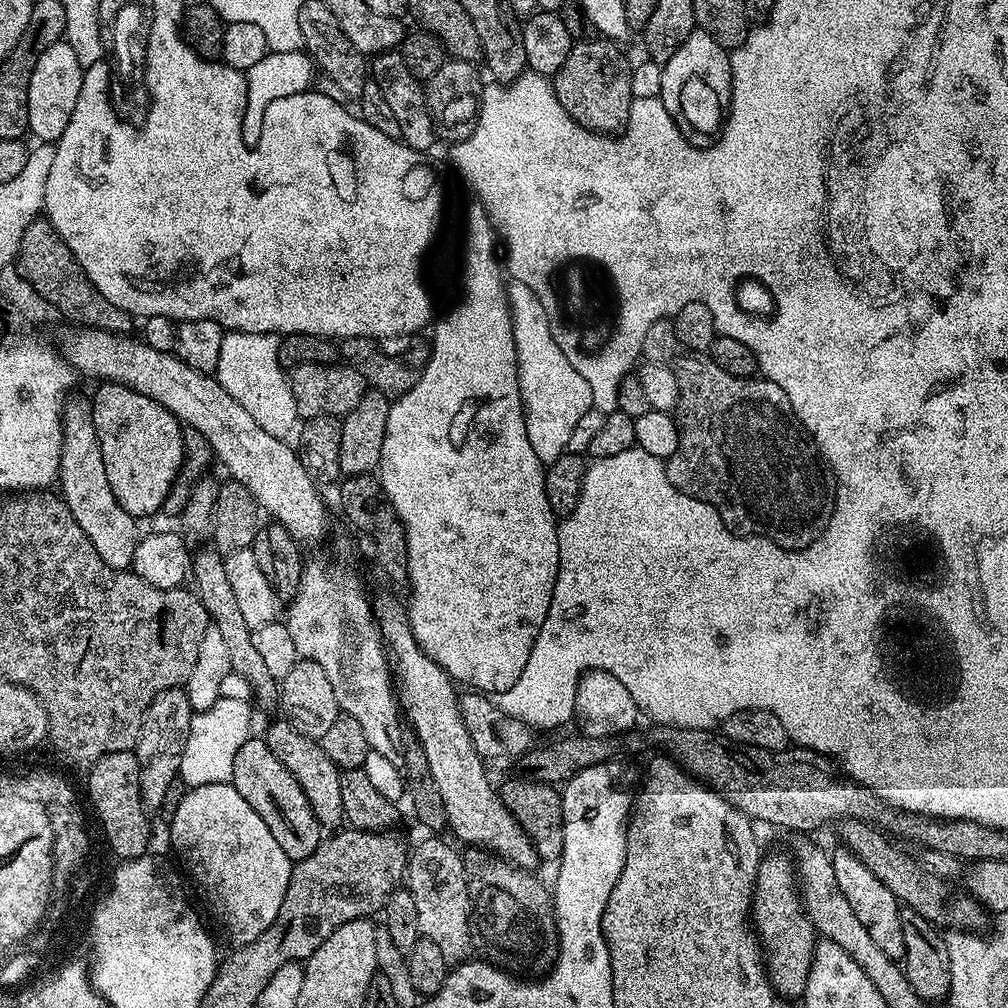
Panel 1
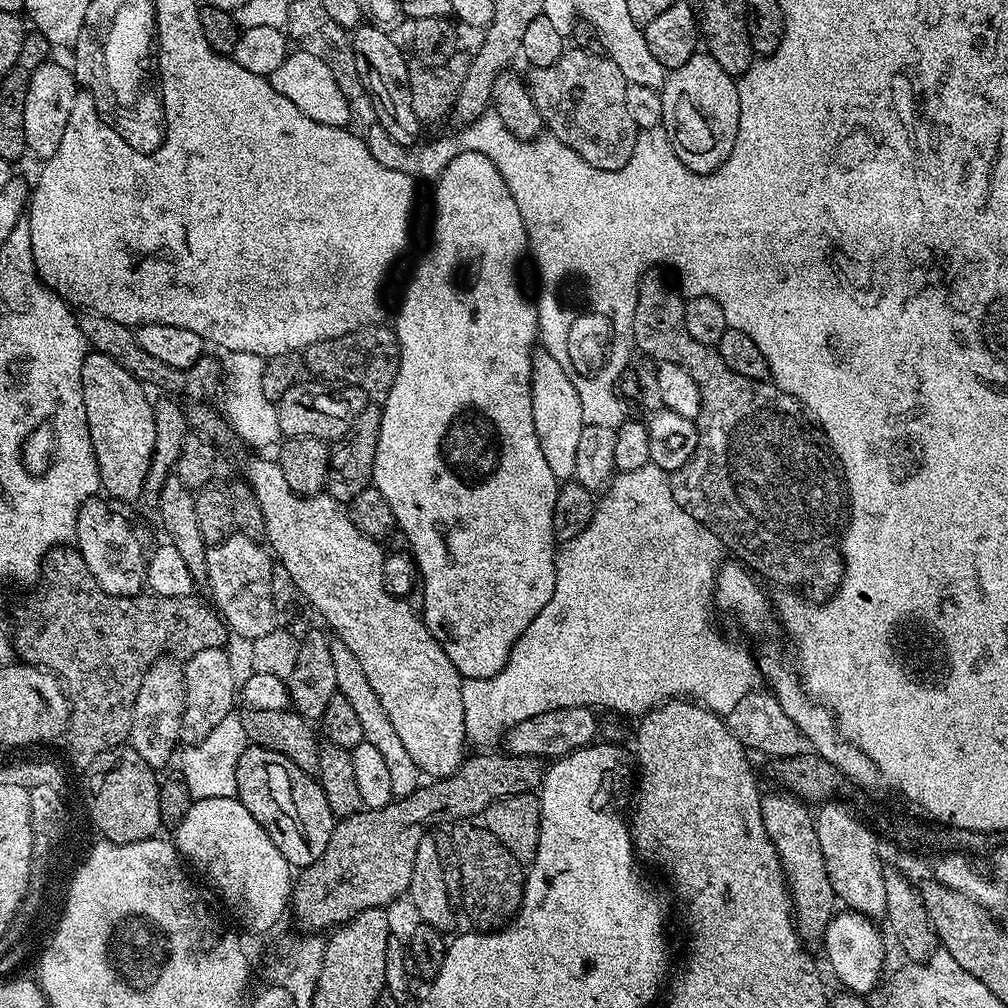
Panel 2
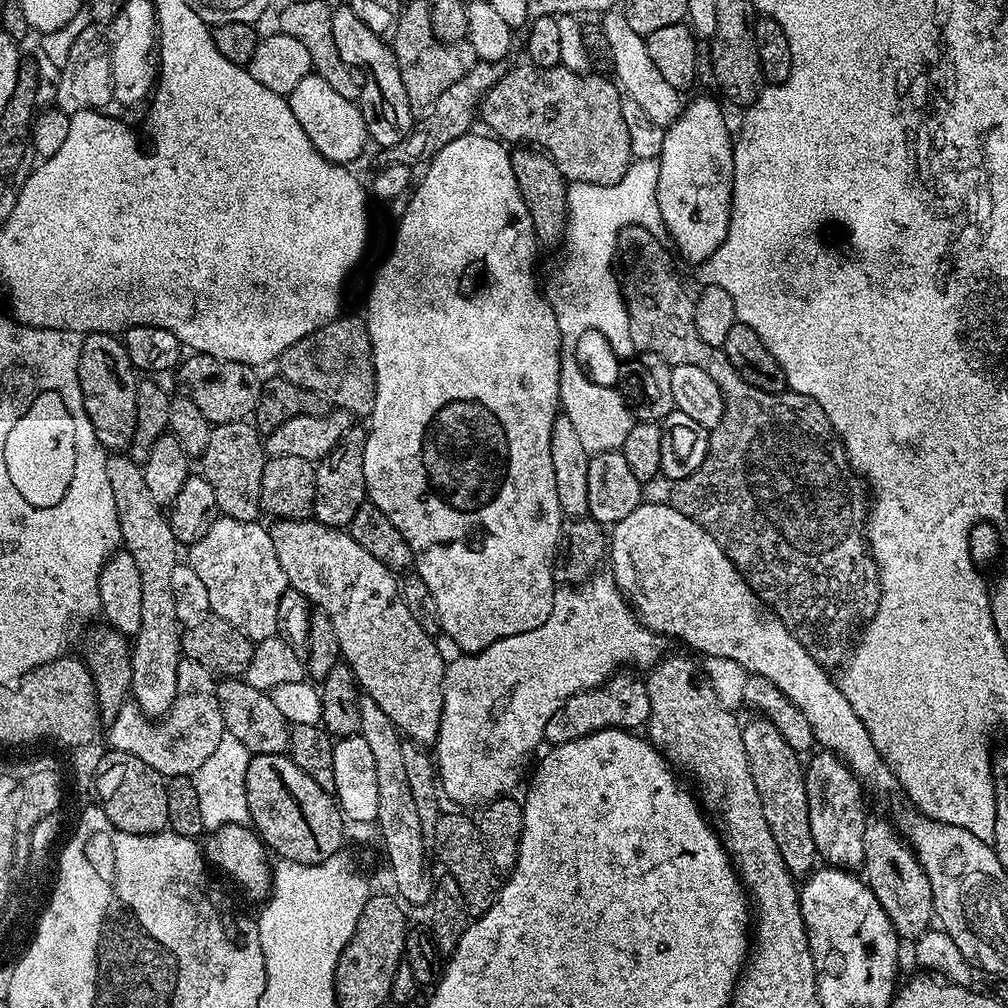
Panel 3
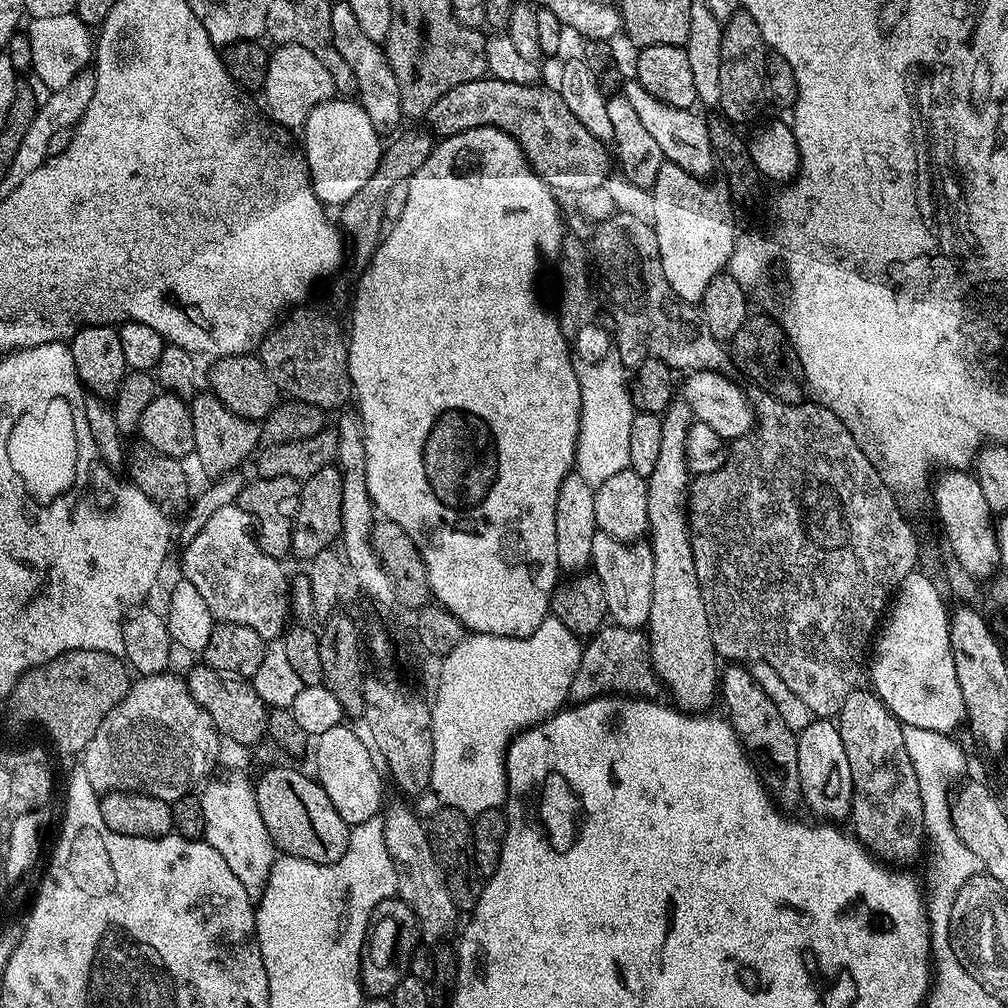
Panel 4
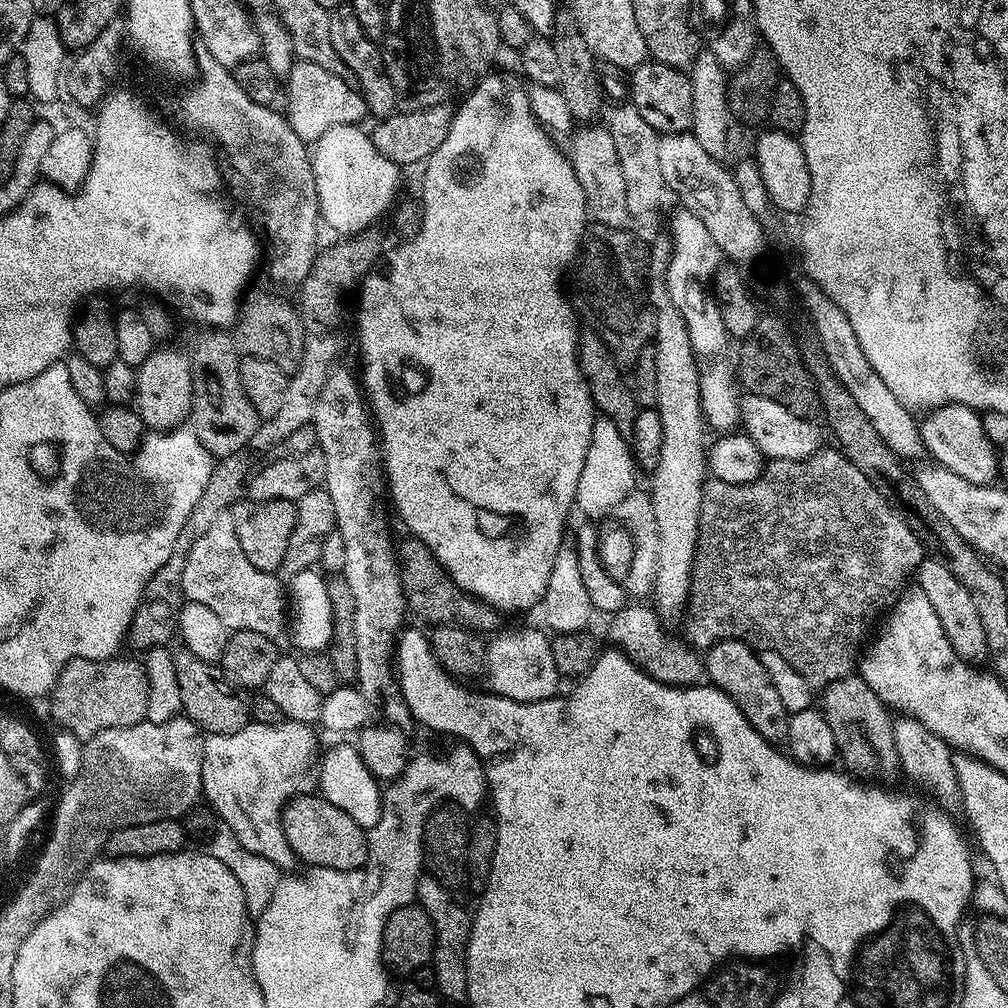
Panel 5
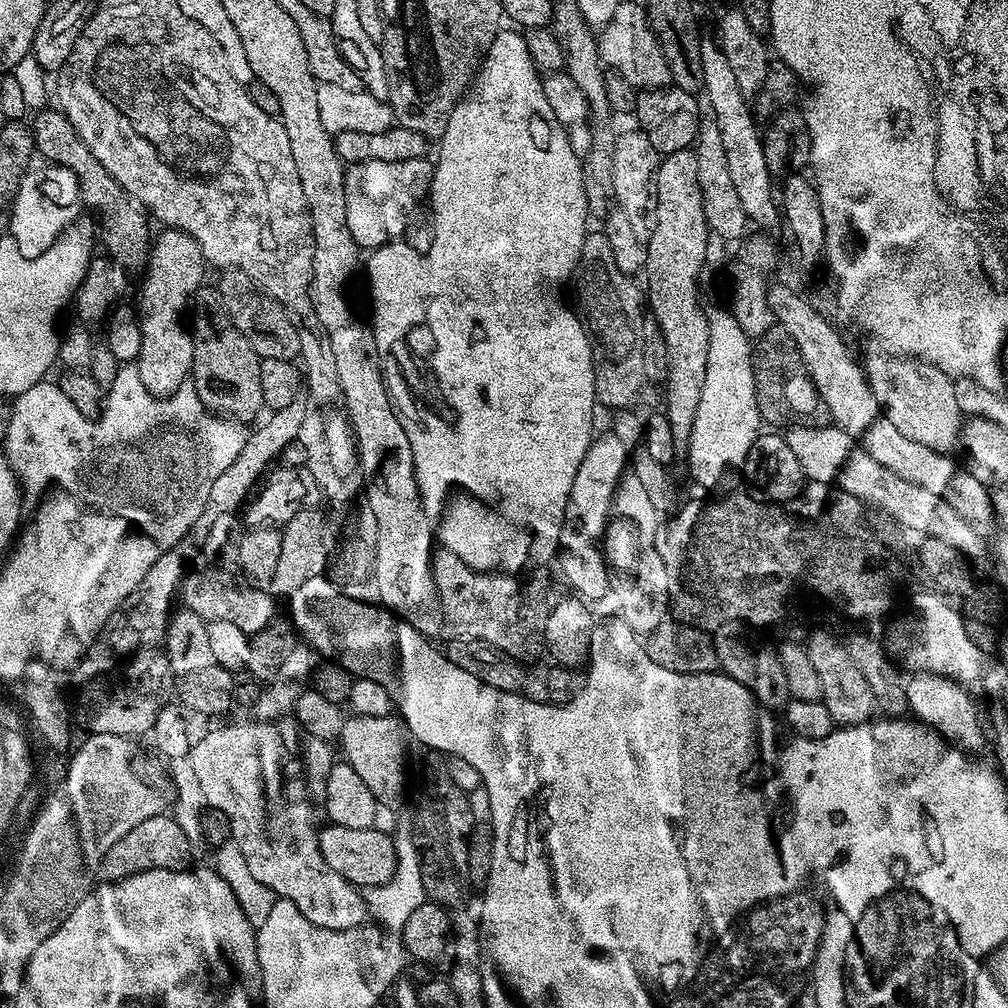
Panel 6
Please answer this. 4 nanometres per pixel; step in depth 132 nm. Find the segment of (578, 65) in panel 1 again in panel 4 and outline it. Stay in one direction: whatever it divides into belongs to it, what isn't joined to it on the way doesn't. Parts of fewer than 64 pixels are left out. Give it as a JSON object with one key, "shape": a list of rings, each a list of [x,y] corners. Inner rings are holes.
{"shape":[[[481,78],[454,86],[454,90],[446,90],[446,94],[430,106],[427,127],[440,138],[475,128],[497,128],[518,142],[529,166],[557,193],[579,194],[605,187],[608,160],[610,164],[609,149],[608,152],[604,149],[607,148],[605,141],[594,138],[594,134],[570,114],[570,106],[562,102],[555,87],[543,88],[542,85],[540,82],[519,84]]]}

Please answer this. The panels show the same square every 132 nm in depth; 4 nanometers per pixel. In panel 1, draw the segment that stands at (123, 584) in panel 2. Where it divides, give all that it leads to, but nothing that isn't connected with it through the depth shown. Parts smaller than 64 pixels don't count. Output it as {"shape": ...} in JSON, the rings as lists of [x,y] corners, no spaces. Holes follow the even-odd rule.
{"shape":[[[69,399],[64,406],[64,441],[58,492],[66,506],[70,506],[74,522],[82,526],[94,550],[98,550],[98,558],[102,558],[102,562],[111,568],[131,569],[134,550],[142,532],[141,529],[136,529],[137,517],[122,510],[122,506],[118,506],[118,498],[114,498],[114,490],[110,490],[110,481],[106,478],[106,462],[102,462],[102,450],[94,430],[92,405],[87,399]]]}

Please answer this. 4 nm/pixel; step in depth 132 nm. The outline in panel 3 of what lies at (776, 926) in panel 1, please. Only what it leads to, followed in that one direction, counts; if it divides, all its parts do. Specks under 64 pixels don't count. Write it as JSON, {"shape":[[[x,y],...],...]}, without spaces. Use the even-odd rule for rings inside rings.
{"shape":[[[752,718],[742,727],[742,742],[746,742],[746,758],[750,758],[750,774],[754,774],[754,786],[758,786],[758,798],[762,798],[762,814],[770,826],[770,834],[778,842],[782,862],[793,877],[804,878],[817,867],[818,853],[810,834],[810,810],[804,785],[805,765],[800,764],[801,753],[792,749],[790,742],[778,734],[774,722]]]}

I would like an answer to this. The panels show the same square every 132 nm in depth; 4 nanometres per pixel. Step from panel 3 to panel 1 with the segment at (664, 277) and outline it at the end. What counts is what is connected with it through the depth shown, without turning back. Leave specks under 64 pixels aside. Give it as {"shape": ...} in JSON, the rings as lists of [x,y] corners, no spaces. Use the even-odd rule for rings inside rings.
{"shape":[[[668,318],[654,322],[650,326],[650,330],[646,330],[646,338],[642,338],[640,347],[645,361],[652,361],[668,367],[673,372],[674,378],[677,379],[679,397],[677,398],[674,412],[680,425],[680,445],[664,465],[664,471],[669,475],[670,482],[682,494],[706,502],[720,515],[724,525],[731,528],[733,532],[739,532],[743,536],[765,536],[768,540],[775,541],[776,544],[783,546],[783,548],[798,549],[809,544],[814,539],[815,534],[823,527],[824,519],[830,511],[832,501],[830,478],[819,460],[816,446],[812,443],[811,436],[805,432],[800,425],[800,420],[793,414],[790,400],[786,398],[782,388],[774,382],[763,378],[726,374],[726,370],[722,370],[722,366],[718,366],[707,355],[688,351],[682,342],[678,342],[676,331],[672,328],[672,320]]]}

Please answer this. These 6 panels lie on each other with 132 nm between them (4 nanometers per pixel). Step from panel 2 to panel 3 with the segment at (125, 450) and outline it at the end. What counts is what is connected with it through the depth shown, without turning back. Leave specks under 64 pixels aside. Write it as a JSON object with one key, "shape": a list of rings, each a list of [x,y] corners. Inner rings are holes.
{"shape":[[[111,332],[87,333],[78,358],[78,382],[82,386],[82,402],[94,426],[94,434],[98,442],[105,450],[127,449],[134,438],[134,394],[138,383],[138,373],[132,367],[130,354],[126,354],[123,339],[117,338]]]}

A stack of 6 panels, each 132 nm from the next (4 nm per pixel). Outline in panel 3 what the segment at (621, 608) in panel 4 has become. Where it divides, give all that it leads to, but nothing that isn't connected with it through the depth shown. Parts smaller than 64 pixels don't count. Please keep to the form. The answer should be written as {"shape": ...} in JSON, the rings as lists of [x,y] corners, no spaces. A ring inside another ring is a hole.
{"shape":[[[668,502],[640,503],[637,508],[630,510],[630,514],[626,514],[626,518],[611,525],[610,564],[611,560],[610,575],[616,579],[616,585],[645,628],[665,637],[681,636],[690,647],[704,652],[705,657],[730,658],[730,662],[738,662],[738,666],[742,666],[745,672],[774,682],[774,686],[778,686],[778,690],[782,690],[782,694],[786,694],[786,698],[790,698],[790,702],[802,710],[806,722],[810,722],[810,730],[814,730],[816,744],[836,755],[869,793],[888,796],[892,791],[897,791],[898,781],[891,766],[874,746],[866,726],[858,714],[854,714],[854,706],[850,706],[839,683],[833,677],[832,680],[828,677],[829,669],[818,663],[808,648],[802,646],[792,631],[776,619],[771,611],[766,610],[759,599],[748,604],[748,595],[754,591],[752,585],[736,586],[736,576],[740,571],[717,540],[702,526],[698,526],[694,518],[686,518],[686,514]]]}

